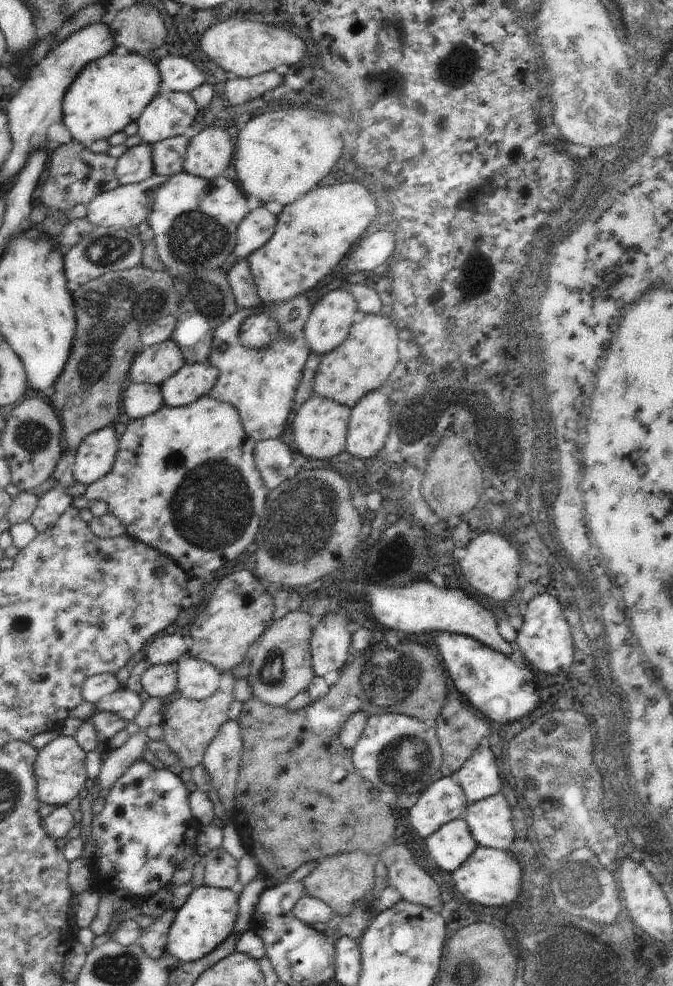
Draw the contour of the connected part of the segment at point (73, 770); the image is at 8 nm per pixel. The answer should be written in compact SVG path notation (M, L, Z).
M59 735L39 750L34 763L34 774L37 780L37 793L44 805L56 805L61 807L68 804L72 798L76 798L85 788L87 780L85 760L87 752L84 752L74 737Z

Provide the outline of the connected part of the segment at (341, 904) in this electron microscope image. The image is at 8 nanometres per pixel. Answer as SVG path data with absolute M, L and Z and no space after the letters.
M362 851L320 858L317 867L303 880L304 892L325 902L334 914L347 917L355 904L373 890L375 863L376 859Z

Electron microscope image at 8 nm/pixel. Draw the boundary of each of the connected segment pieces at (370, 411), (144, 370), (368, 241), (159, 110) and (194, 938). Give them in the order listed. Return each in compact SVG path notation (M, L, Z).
M380 389L369 392L351 408L347 424L345 454L359 459L374 458L390 434L390 402Z
M170 338L139 350L130 364L127 382L161 385L185 363L181 348Z
M374 232L357 245L356 250L351 252L350 262L352 271L374 270L377 266L385 263L394 252L394 234L392 232Z
M167 92L156 95L137 118L142 143L156 144L181 135L195 122L200 109L191 93Z
M203 885L195 888L176 913L167 936L166 953L183 963L200 960L234 932L240 895L232 889Z

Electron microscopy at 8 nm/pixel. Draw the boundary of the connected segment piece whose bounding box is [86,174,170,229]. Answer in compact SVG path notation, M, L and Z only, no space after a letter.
M154 174L142 182L118 185L114 190L99 194L86 205L86 218L97 227L120 227L126 229L130 228L130 226L138 226L141 222L147 220L148 215L151 213L156 189L162 186L169 178L169 176Z

